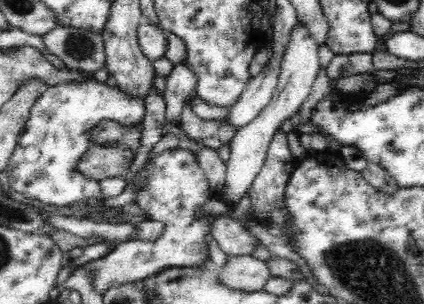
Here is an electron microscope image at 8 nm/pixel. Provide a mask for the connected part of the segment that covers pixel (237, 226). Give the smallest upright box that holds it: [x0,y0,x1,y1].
[211,216,261,257]

